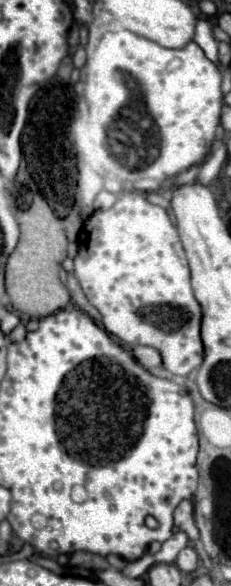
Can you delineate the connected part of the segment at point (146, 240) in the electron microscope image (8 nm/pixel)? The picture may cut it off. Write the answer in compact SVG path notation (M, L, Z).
M126 192L112 208L90 214L80 234L80 252L74 258L74 276L90 304L102 314L102 324L108 334L130 346L142 344L156 348L162 356L162 366L170 374L188 376L200 366L204 360L204 346L200 342L202 310L192 294L188 260L168 212L150 204L142 192Z

